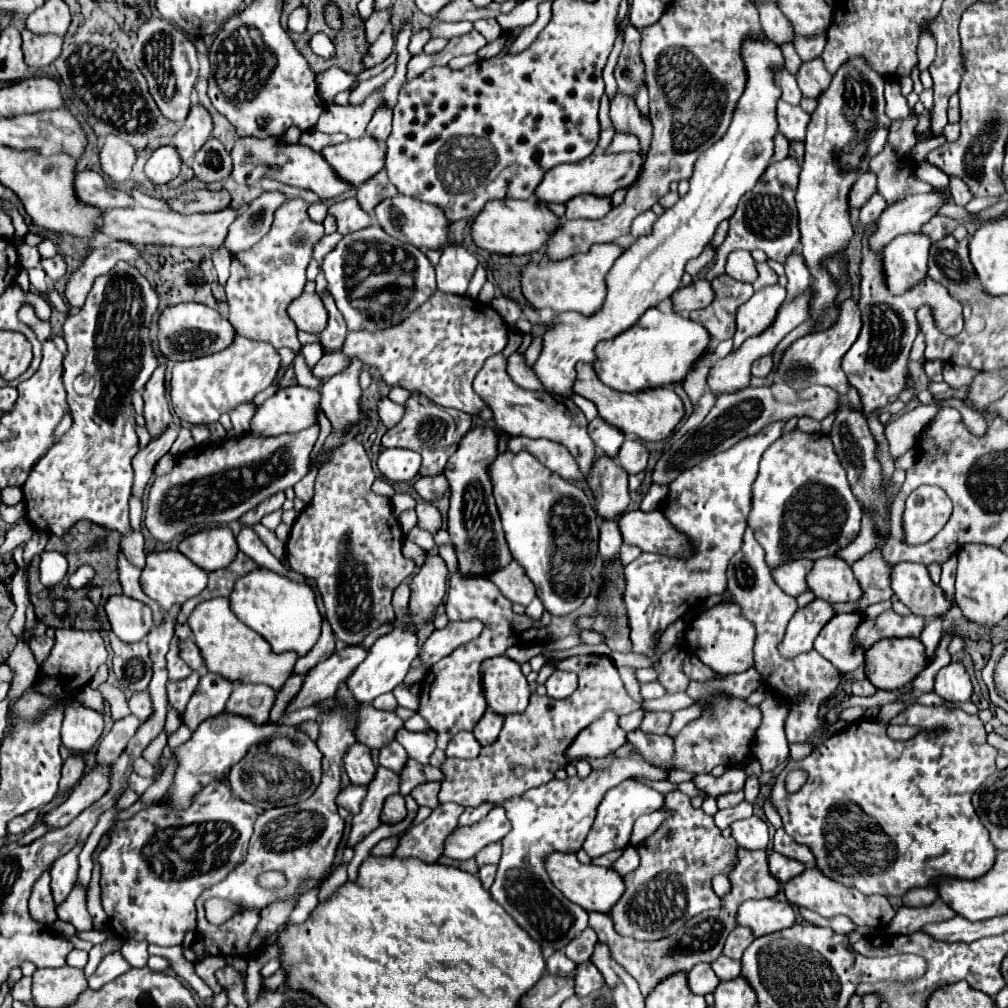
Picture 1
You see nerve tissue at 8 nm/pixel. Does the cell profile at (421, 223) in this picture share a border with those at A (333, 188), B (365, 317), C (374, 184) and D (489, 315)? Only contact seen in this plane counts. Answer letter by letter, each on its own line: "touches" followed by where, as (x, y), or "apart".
A: apart
B: touches (397, 237)
C: touches (381, 201)
D: apart

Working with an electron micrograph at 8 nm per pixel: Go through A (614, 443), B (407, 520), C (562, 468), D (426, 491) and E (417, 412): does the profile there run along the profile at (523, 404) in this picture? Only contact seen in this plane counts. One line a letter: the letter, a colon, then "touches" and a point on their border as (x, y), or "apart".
A: touches (592, 439)
B: apart
C: touches (558, 443)
D: apart
E: apart

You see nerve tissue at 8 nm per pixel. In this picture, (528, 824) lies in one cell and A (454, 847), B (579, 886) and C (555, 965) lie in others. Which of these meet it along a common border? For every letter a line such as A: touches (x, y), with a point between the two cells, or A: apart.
A: touches (509, 823)
B: touches (554, 884)
C: touches (554, 951)

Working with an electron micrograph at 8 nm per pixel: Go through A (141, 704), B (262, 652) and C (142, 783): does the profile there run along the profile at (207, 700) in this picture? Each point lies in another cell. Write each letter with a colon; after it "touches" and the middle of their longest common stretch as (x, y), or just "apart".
A: apart
B: touches (220, 675)
C: apart

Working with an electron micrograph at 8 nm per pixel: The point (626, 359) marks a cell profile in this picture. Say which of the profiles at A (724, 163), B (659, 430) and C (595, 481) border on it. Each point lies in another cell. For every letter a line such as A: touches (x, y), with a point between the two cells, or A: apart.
A: touches (619, 333)
B: touches (624, 391)
C: apart

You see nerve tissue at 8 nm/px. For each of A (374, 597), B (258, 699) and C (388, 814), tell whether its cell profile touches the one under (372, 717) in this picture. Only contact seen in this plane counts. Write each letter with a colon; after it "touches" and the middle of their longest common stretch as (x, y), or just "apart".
A: apart
B: apart
C: apart

